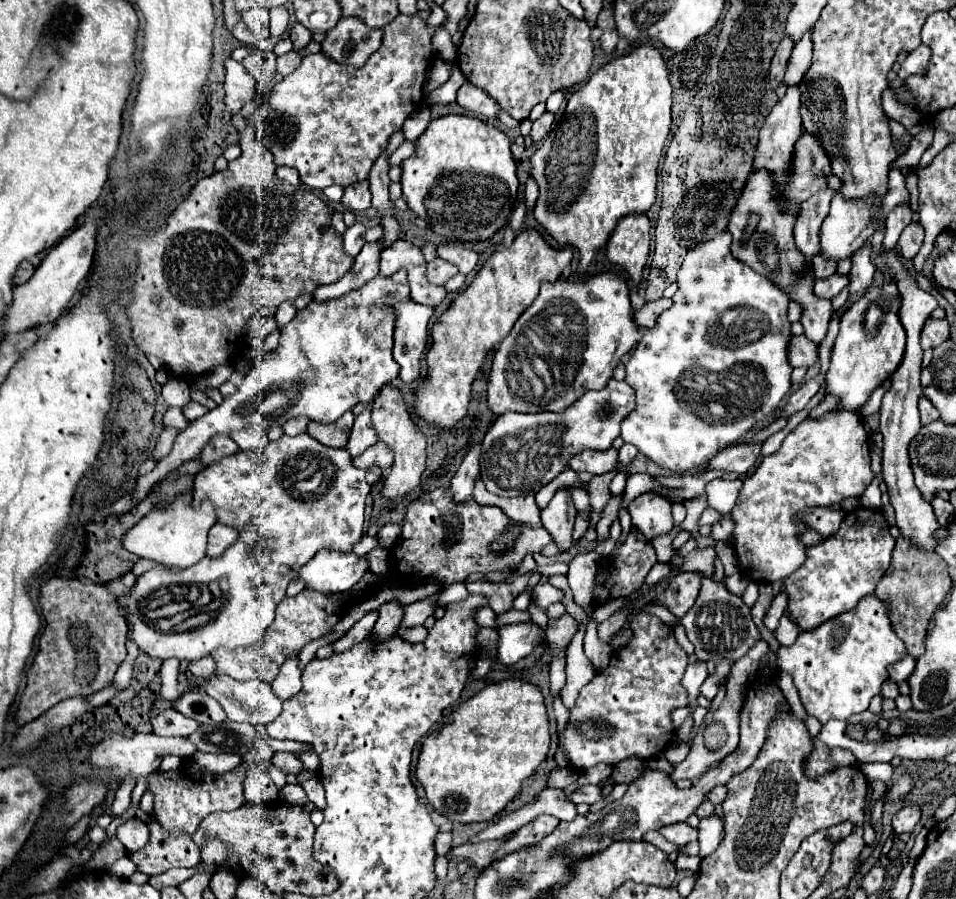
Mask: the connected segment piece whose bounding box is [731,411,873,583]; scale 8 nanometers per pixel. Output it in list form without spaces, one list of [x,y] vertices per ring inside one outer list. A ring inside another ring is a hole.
[[[831,411],[819,419],[807,417],[801,421],[783,441],[781,449],[763,459],[753,475],[743,483],[739,499],[731,511],[735,529],[731,533],[733,549],[739,561],[741,571],[751,581],[777,581],[795,573],[807,557],[807,545],[799,539],[809,525],[803,523],[797,515],[809,507],[831,507],[841,503],[847,497],[861,497],[867,485],[873,481],[871,457],[869,457],[869,435],[863,427],[863,421],[853,411]]]

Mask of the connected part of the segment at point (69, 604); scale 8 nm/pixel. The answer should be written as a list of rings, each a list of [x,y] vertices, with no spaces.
[[[53,577],[41,587],[39,603],[45,629],[35,661],[27,671],[27,687],[17,711],[19,725],[41,717],[63,699],[91,695],[103,689],[113,681],[115,671],[127,657],[127,621],[117,597],[103,583]]]

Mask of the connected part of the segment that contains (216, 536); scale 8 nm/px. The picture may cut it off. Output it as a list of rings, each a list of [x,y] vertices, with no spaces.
[[[215,523],[209,531],[209,545],[207,545],[207,555],[209,557],[221,557],[223,551],[237,541],[237,531],[233,527]]]

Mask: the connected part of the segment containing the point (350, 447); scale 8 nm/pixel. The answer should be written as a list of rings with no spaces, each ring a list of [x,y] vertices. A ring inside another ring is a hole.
[[[365,405],[363,413],[355,417],[355,425],[351,429],[349,443],[345,449],[351,453],[351,457],[359,457],[367,447],[375,445],[375,441],[377,441],[377,435],[371,425],[371,407]]]

